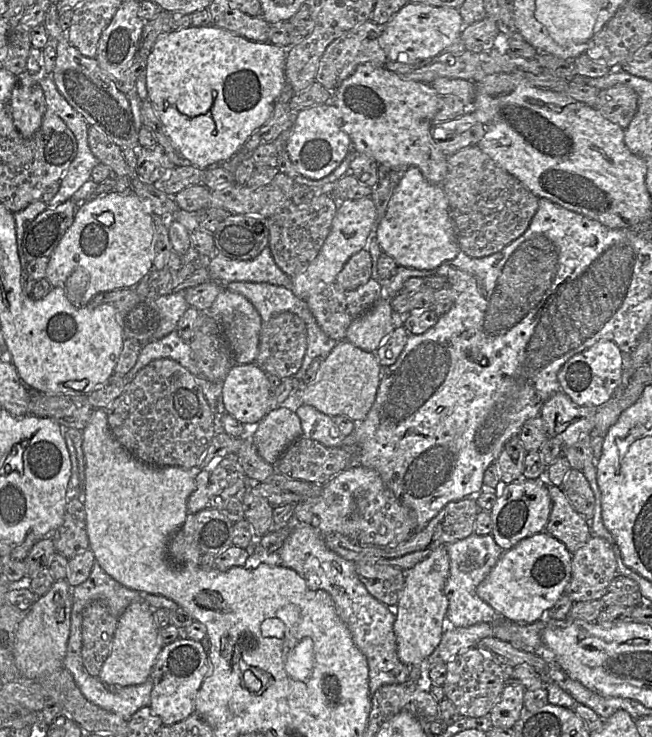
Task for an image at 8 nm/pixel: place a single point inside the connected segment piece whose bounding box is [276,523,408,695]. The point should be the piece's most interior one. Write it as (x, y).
(371, 623)

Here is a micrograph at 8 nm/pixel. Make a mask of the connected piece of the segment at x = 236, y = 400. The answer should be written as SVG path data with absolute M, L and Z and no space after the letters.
M255 363L234 365L222 386L226 413L241 423L259 423L270 411L272 391L266 373Z

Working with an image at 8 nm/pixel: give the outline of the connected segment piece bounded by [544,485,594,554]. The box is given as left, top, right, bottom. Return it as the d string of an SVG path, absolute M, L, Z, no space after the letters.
M547 485L552 507L544 532L560 542L571 553L575 553L594 536L590 522L586 521L570 504L560 487Z

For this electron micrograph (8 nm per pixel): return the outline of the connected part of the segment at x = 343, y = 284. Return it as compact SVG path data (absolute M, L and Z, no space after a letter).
M366 249L354 254L337 275L337 285L343 290L354 290L371 279L372 260Z

